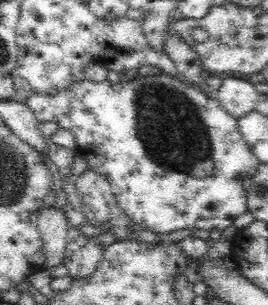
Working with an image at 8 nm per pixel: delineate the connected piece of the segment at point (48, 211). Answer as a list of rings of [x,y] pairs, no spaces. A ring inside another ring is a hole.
[[[48,206],[39,210],[38,229],[42,233],[45,248],[44,268],[52,269],[60,265],[66,248],[66,239],[72,236],[73,228],[69,224],[63,208]]]

